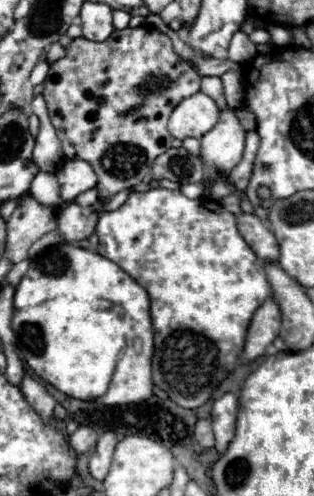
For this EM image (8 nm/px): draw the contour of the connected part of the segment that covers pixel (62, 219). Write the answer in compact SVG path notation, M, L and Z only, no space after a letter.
M97 200L93 206L79 206L71 202L57 218L59 234L63 236L65 242L79 242L89 238L95 232L97 220L103 214L103 204L107 200Z

